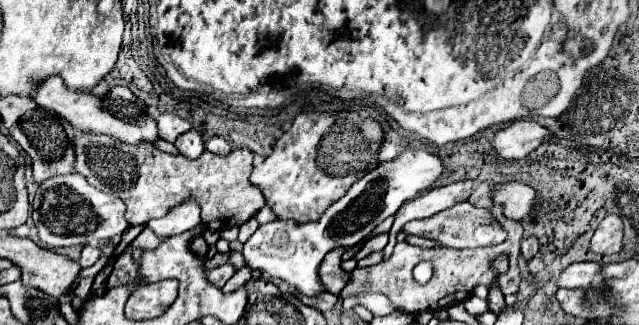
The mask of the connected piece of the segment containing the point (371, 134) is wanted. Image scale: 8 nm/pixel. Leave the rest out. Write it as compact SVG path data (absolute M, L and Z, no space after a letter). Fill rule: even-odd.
M369 116L369 120L365 120L365 124L361 124L361 132L365 132L365 140L369 140L369 148L373 148L373 152L377 152L383 142L381 124Z

